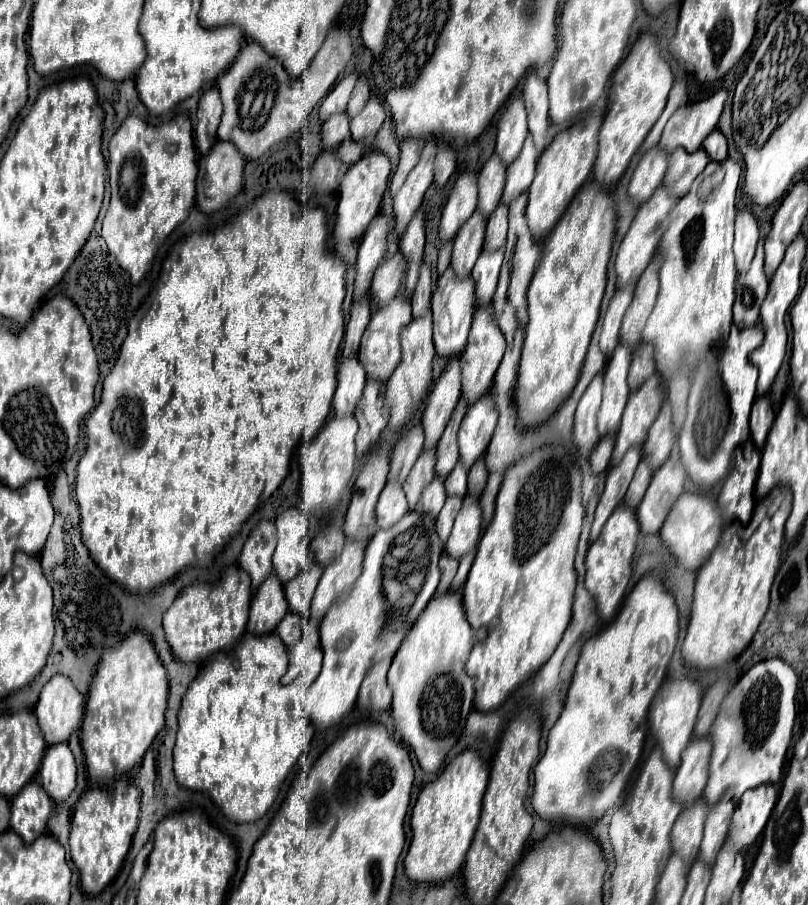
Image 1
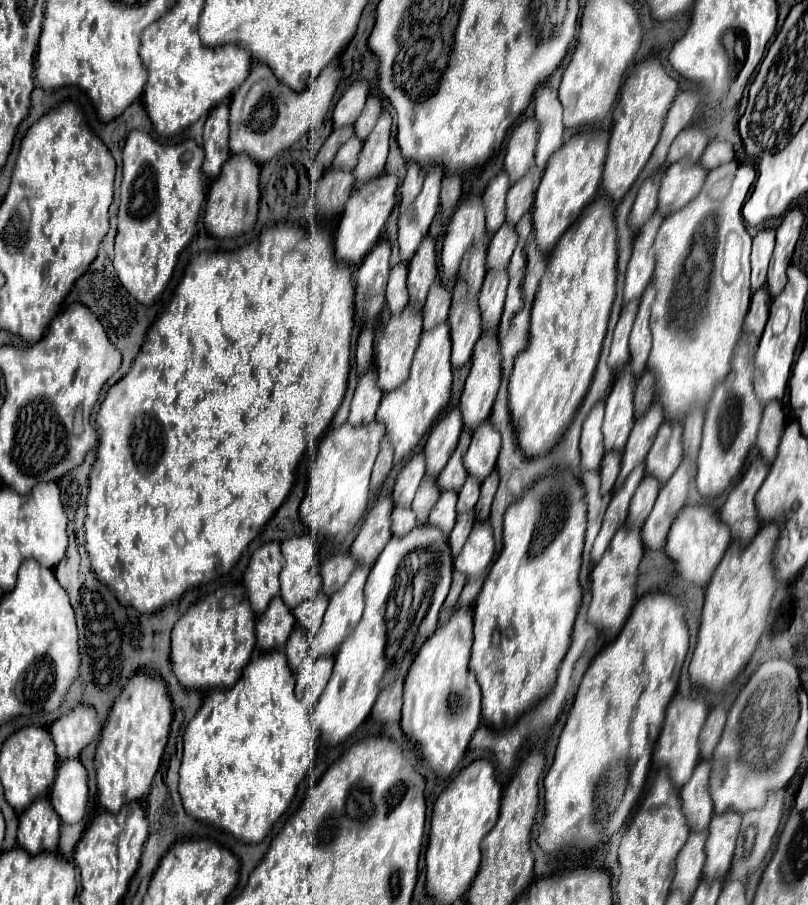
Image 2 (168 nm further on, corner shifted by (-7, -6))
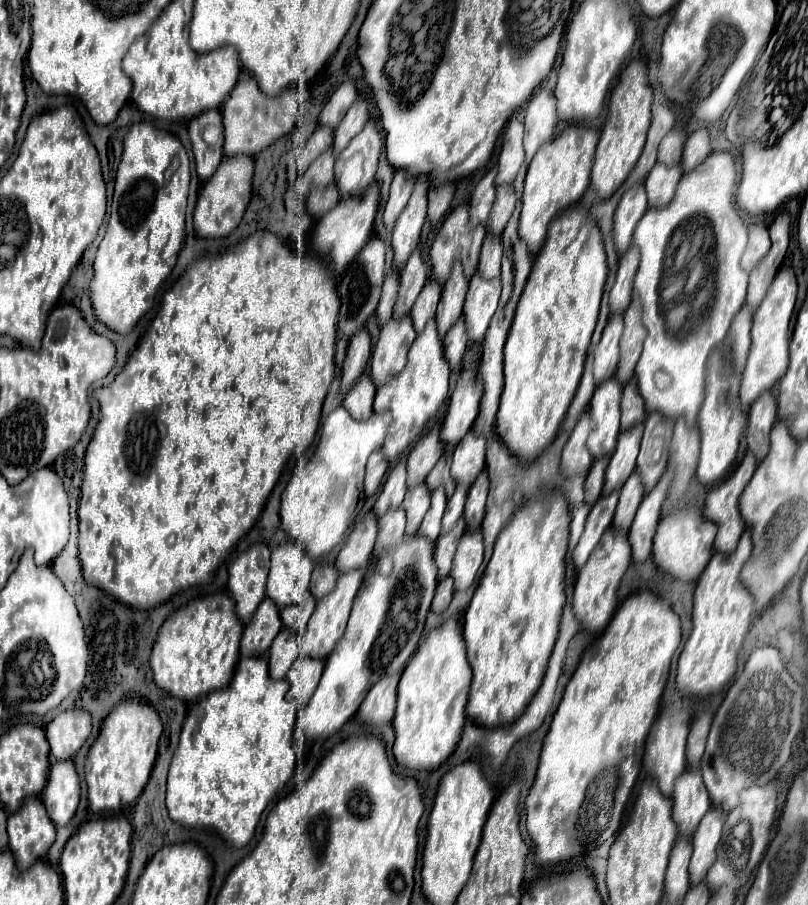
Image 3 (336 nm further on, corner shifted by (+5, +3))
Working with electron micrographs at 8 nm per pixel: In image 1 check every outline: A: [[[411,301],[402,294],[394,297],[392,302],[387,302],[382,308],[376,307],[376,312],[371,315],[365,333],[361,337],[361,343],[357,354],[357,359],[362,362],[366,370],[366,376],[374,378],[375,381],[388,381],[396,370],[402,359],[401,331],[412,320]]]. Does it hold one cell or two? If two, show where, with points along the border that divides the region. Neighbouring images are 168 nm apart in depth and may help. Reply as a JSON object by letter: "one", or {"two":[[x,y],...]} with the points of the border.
{"A":"one"}

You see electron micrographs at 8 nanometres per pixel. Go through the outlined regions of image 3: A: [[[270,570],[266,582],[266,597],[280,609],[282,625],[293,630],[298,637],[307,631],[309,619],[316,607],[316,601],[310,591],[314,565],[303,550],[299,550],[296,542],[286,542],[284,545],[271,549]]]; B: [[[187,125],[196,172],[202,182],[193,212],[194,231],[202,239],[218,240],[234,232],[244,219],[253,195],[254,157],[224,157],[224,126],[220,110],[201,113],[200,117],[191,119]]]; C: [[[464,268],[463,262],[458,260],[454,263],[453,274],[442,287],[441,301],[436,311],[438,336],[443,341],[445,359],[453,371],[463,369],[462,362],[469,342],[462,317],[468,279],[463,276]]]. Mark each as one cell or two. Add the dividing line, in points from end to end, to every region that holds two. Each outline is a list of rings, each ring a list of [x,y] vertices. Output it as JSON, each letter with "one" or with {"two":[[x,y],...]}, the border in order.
{"A":{"two":[[311,597],[300,604],[286,605],[280,609]]},"B":{"two":[[224,157],[215,172],[202,183]]},"C":{"two":[[462,317],[447,331],[443,339]]}}

